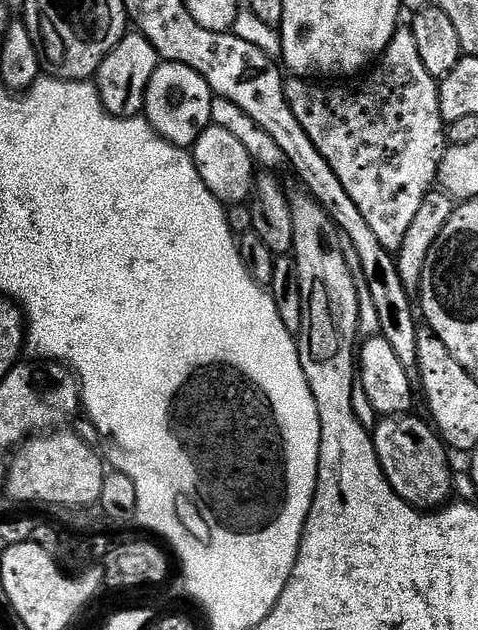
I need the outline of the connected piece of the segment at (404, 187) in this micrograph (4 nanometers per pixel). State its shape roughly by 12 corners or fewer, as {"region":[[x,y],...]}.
{"region":[[410,25],[355,84],[287,99],[385,249],[449,149]]}

